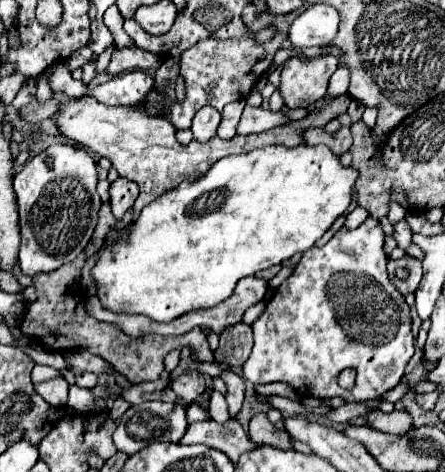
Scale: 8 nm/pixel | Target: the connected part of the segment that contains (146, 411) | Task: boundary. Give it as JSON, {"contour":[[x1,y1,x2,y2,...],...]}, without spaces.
{"contour":[[145,401,143,405,131,405,119,419,117,429,113,433,113,443,119,451,131,455,139,449,145,449,147,445,159,443,159,441,171,441,177,443,181,435,187,429,185,421,185,409,175,403,163,403,163,401]]}

